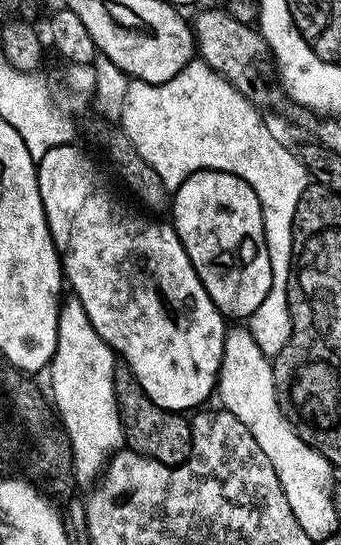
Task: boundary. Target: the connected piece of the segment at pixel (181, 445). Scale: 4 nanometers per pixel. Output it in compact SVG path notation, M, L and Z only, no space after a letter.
M125 362L116 363L113 370L113 390L119 411L119 421L123 423L123 438L126 447L139 456L156 460L162 464L184 464L191 453L191 422L186 415L171 412L157 406L149 394L137 382L133 370Z

